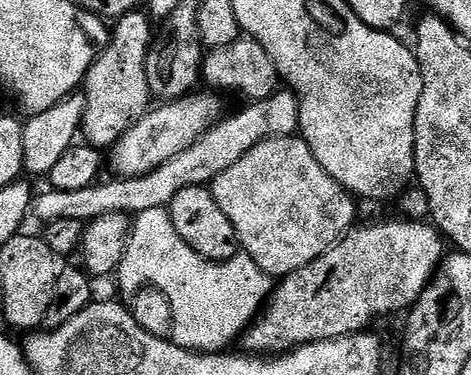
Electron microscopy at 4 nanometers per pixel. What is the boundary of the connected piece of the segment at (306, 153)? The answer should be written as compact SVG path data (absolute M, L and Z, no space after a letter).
M289 135L286 139L269 139L260 141L232 169L224 169L220 177L212 184L214 200L220 209L224 209L224 217L232 221L232 229L236 229L236 237L241 250L264 269L272 277L291 275L296 269L316 261L334 243L337 243L347 231L355 226L355 196L345 191L339 183L312 157L312 149L298 135Z

